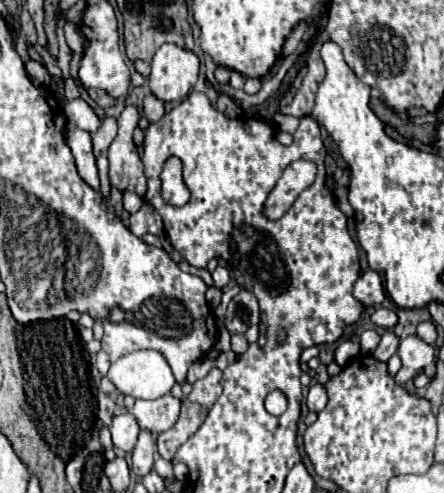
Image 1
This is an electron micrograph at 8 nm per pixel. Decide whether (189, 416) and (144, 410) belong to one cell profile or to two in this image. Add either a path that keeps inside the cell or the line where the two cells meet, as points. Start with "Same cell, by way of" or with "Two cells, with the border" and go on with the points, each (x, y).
Two cells, with the border (156, 437), (170, 429), (170, 427), (173, 427), (174, 423), (178, 420), (181, 411), (181, 399)

